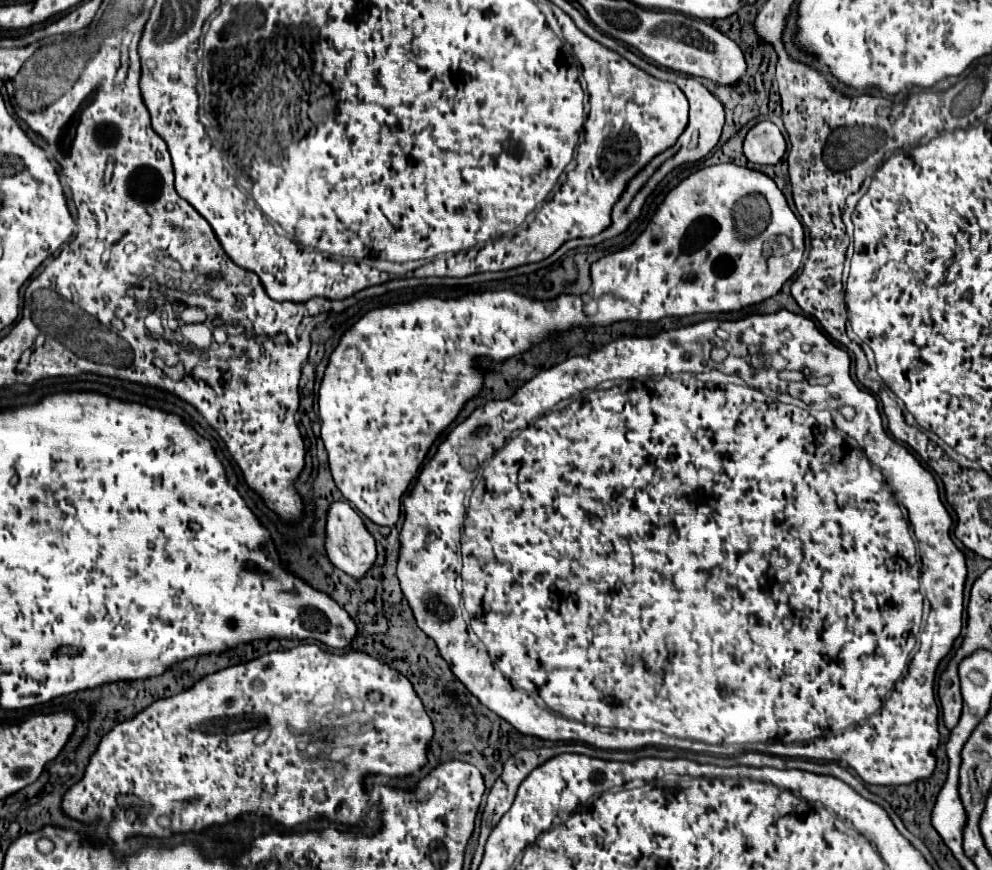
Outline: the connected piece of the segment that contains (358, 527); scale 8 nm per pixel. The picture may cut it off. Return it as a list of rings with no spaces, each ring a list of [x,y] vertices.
[[[333,502],[327,510],[325,550],[327,550],[329,560],[353,578],[361,578],[371,568],[371,564],[375,562],[375,556],[377,556],[375,540],[367,532],[367,528],[363,524],[363,518],[347,502]]]

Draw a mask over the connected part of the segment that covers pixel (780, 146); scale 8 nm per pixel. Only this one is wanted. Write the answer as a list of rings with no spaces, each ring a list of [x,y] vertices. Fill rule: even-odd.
[[[757,122],[745,136],[745,156],[753,164],[777,164],[785,154],[785,138],[781,130],[769,122]]]

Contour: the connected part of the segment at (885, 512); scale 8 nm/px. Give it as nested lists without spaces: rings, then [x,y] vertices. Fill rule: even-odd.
[[[781,310],[777,314],[760,314],[753,313],[747,315],[741,319],[728,321],[728,320],[716,320],[707,319],[696,324],[681,327],[678,329],[672,329],[668,331],[662,331],[653,336],[622,336],[603,346],[601,350],[597,352],[591,352],[589,356],[575,356],[575,358],[569,358],[561,364],[555,364],[543,372],[539,372],[535,378],[531,378],[529,382],[525,382],[511,398],[507,400],[493,400],[493,402],[487,402],[485,406],[477,408],[465,422],[457,424],[449,436],[445,438],[445,442],[437,448],[437,454],[431,458],[431,462],[423,468],[423,472],[419,474],[419,480],[413,488],[413,492],[403,500],[403,506],[405,506],[405,522],[403,522],[403,528],[401,528],[401,552],[399,552],[399,564],[397,564],[397,578],[401,582],[401,590],[415,614],[415,620],[417,620],[417,626],[429,636],[435,640],[441,656],[447,660],[449,668],[453,670],[453,674],[467,686],[467,690],[481,702],[485,704],[491,712],[495,712],[497,716],[505,718],[513,728],[517,728],[519,732],[523,734],[531,734],[531,736],[537,736],[541,740],[555,740],[555,742],[583,742],[583,744],[591,744],[591,746],[597,746],[597,748],[609,748],[609,750],[635,750],[635,748],[641,748],[641,746],[656,746],[663,748],[677,748],[677,750],[685,750],[695,753],[708,753],[708,754],[739,754],[743,750],[757,750],[757,752],[767,752],[771,754],[771,744],[779,746],[777,748],[777,756],[785,756],[785,758],[811,758],[811,760],[823,760],[823,762],[837,762],[837,764],[845,764],[849,768],[853,768],[867,784],[881,784],[881,786],[897,786],[897,784],[911,784],[911,782],[917,782],[917,780],[923,780],[923,778],[929,778],[933,772],[935,772],[935,750],[939,746],[939,708],[937,708],[937,700],[935,700],[935,690],[933,690],[933,684],[935,684],[935,674],[937,674],[937,668],[941,664],[941,660],[951,652],[953,643],[959,634],[961,634],[961,628],[963,628],[963,586],[965,586],[965,576],[967,576],[967,566],[965,566],[965,556],[963,552],[953,544],[953,540],[949,538],[949,530],[951,530],[951,516],[945,508],[945,504],[941,502],[941,494],[939,494],[939,488],[937,487],[937,482],[933,478],[933,474],[929,470],[925,470],[921,466],[921,462],[901,444],[897,444],[893,438],[887,436],[887,432],[883,430],[883,424],[881,424],[881,414],[877,410],[877,400],[861,390],[853,378],[851,378],[851,358],[845,350],[841,350],[839,346],[835,346],[817,326],[811,318],[805,318],[805,316],[799,316],[799,314],[791,314],[787,310]],[[749,345],[756,345],[762,349],[767,349],[767,352],[778,353],[784,356],[788,360],[788,365],[786,369],[797,370],[806,366],[811,370],[811,374],[817,377],[829,376],[832,381],[829,382],[824,389],[810,389],[808,392],[801,392],[799,398],[802,399],[804,403],[811,406],[814,409],[828,409],[832,415],[832,420],[836,428],[825,428],[825,426],[819,426],[817,420],[813,416],[809,416],[807,412],[803,412],[801,408],[795,408],[795,406],[789,406],[789,404],[779,404],[779,402],[771,402],[769,396],[765,396],[761,390],[751,388],[747,385],[735,385],[735,384],[725,384],[723,386],[716,385],[716,388],[707,386],[698,380],[693,375],[697,374],[695,368],[701,368],[701,366],[693,366],[693,358],[697,356],[703,356],[705,364],[703,368],[709,366],[709,356],[707,354],[699,354],[699,352],[711,352],[713,346],[722,348],[748,348]],[[840,406],[851,406],[855,408],[857,416],[853,420],[847,420],[843,415],[838,412]],[[463,456],[475,456],[477,458],[477,468],[475,470],[467,470],[461,462]],[[467,492],[471,492],[471,500],[469,500],[469,506],[465,508],[465,496]],[[897,502],[901,502],[907,510],[909,510],[909,522],[903,518],[901,514],[901,508]],[[911,528],[913,528],[914,535],[918,541],[919,552],[921,552],[921,572],[919,572],[919,564],[917,564],[917,552],[915,552],[915,544],[913,544],[913,536],[911,536]],[[455,540],[459,540],[461,544],[461,556],[463,556],[463,568],[461,572],[457,572],[457,550],[455,550]],[[919,574],[921,574],[921,584],[925,588],[925,594],[931,602],[931,612],[929,612],[929,618],[927,618],[927,626],[919,638],[921,642],[921,648],[919,652],[913,656],[909,668],[907,668],[913,646],[917,642],[917,636],[920,633],[920,626],[923,616],[923,601],[924,596],[919,590]],[[461,600],[471,616],[471,628],[473,632],[477,634],[477,638],[483,642],[483,650],[481,648],[471,648],[467,646],[467,624],[463,620],[463,612],[461,612]]]

